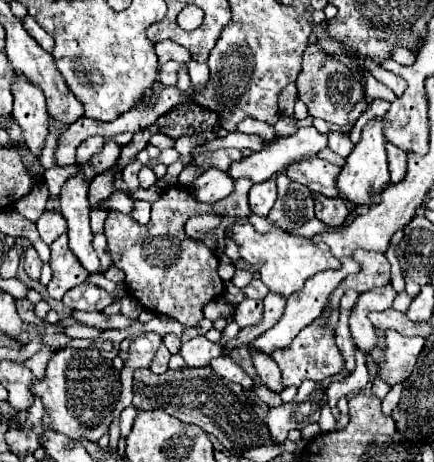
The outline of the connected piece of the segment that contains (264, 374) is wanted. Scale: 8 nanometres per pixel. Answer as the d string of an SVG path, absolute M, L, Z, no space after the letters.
M254 353L252 355L252 361L254 361L254 367L256 367L262 383L270 391L282 393L284 391L284 385L282 385L282 377L280 377L280 369L278 369L276 361L270 355L264 355L264 353Z

